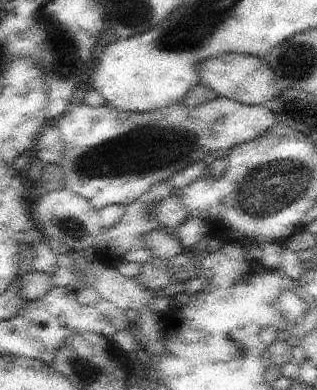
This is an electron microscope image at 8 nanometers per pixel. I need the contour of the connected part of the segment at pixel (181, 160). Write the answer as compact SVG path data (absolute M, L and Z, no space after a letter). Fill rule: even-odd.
M81 96L71 109L54 123L61 128L61 136L65 140L65 156L59 165L65 172L65 185L101 210L109 204L128 205L149 192L157 182L171 180L191 164L203 161L205 156L217 150L232 150L243 142L255 140L257 136L273 128L275 122L277 116L268 107L246 105L225 97L217 97L193 109L181 102L152 113L127 113L107 103L93 108L86 105Z

